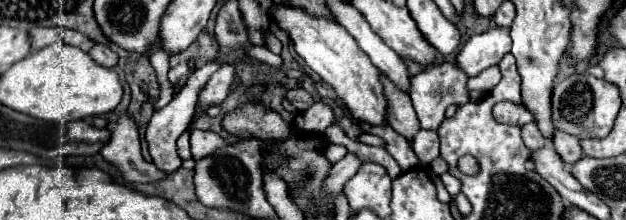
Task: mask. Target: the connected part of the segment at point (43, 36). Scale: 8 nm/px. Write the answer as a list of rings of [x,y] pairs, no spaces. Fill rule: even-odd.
[[[32,28],[28,32],[28,36],[30,36],[32,50],[40,50],[54,42],[66,42],[84,52],[88,52],[94,46],[94,42],[90,38],[86,38],[84,34],[80,34],[76,30],[68,30],[68,28]]]

